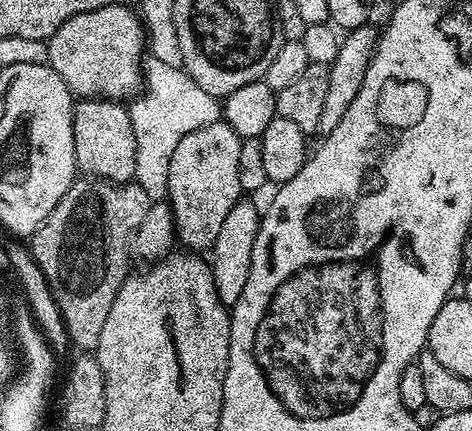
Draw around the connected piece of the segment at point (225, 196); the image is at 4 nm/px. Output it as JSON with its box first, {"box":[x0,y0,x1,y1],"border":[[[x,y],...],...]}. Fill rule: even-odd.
{"box":[166,121,243,253],"border":[[[216,121],[201,125],[181,137],[169,162],[166,202],[171,204],[171,217],[178,242],[195,253],[211,248],[229,209],[239,201],[243,186],[237,181],[243,140],[228,123]]]}

